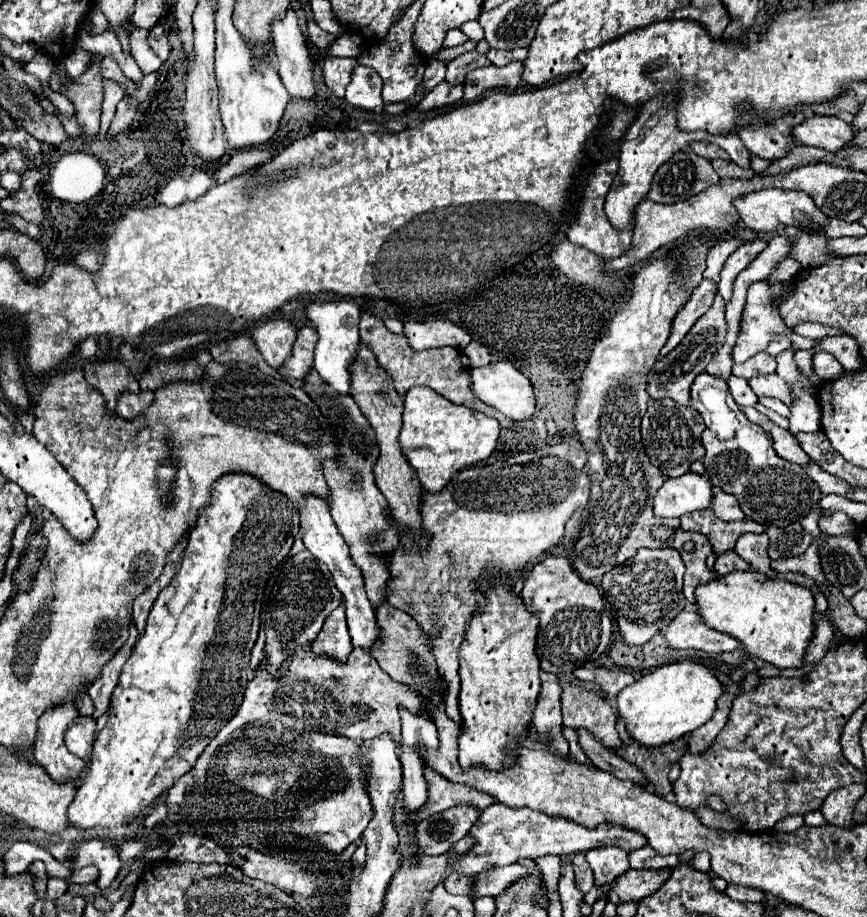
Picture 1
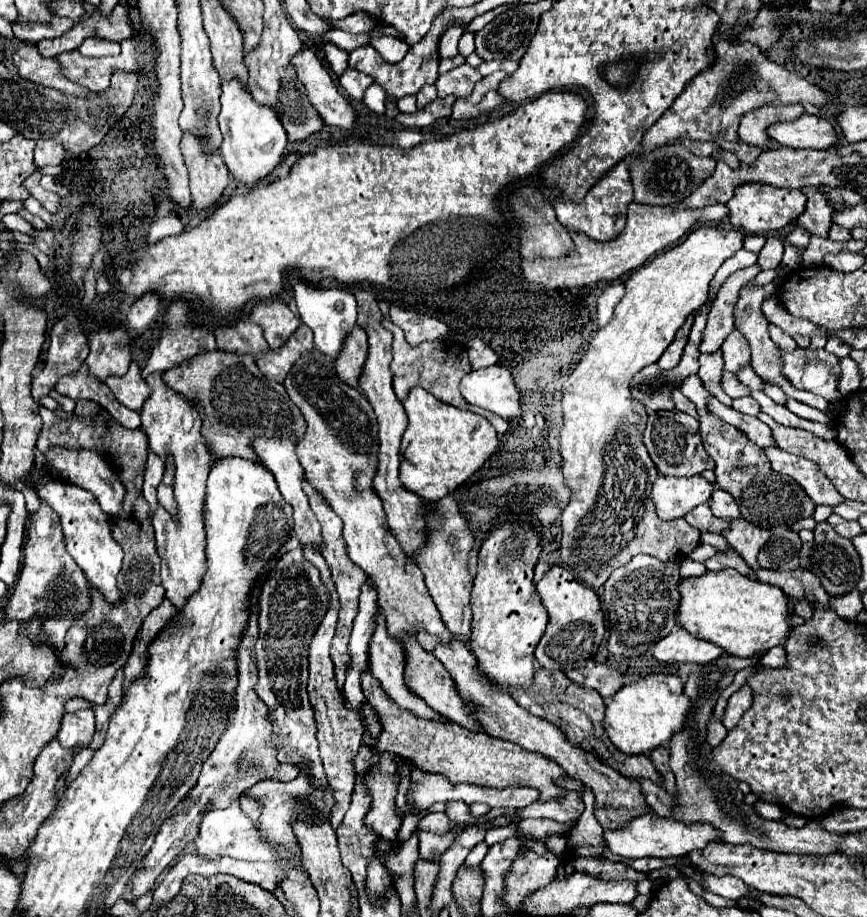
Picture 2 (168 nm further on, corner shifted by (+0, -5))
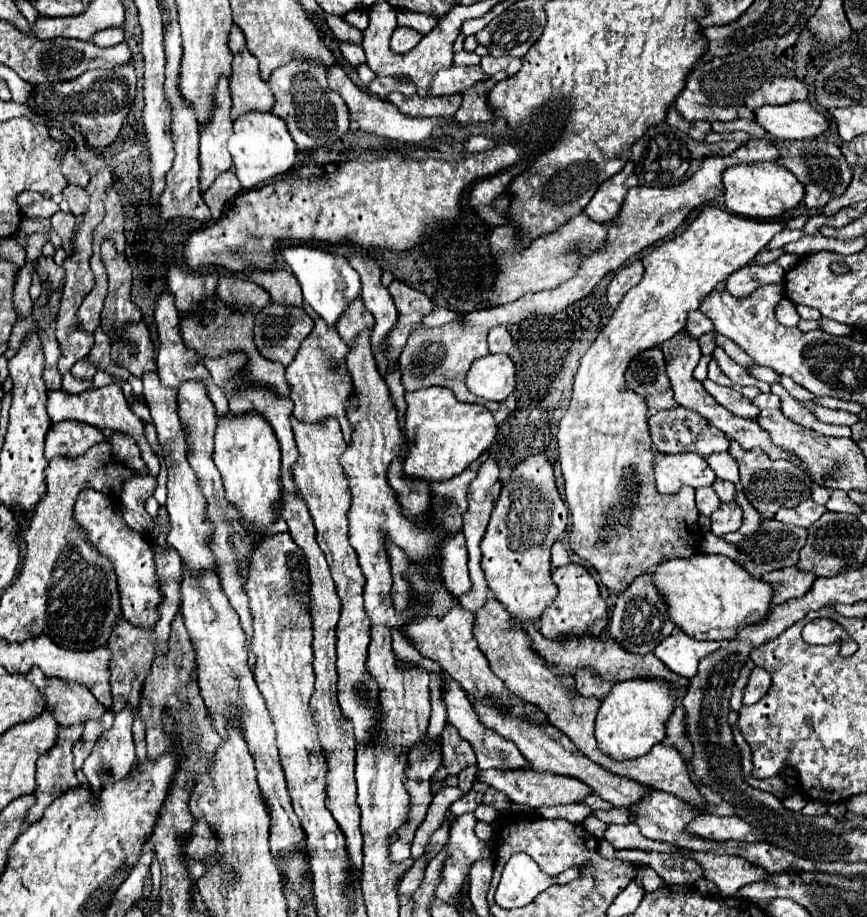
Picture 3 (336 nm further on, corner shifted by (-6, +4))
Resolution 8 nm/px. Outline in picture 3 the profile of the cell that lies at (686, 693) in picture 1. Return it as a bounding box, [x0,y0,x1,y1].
[595,680,675,760]

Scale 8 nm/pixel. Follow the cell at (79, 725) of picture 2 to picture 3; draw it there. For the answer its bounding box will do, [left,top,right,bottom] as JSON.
[45,678,105,726]

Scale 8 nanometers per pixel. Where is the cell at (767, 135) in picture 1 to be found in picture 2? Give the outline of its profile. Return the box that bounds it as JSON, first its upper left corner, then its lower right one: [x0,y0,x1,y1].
[739,105,803,151]

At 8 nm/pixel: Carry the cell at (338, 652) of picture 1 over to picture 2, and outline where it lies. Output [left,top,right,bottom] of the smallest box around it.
[303,547,363,829]

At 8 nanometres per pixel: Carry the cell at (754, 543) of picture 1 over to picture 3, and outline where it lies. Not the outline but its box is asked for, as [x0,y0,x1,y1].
[709,502,741,536]

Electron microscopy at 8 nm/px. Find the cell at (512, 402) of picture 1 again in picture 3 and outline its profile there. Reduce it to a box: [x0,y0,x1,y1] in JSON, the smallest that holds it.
[467,354,515,402]

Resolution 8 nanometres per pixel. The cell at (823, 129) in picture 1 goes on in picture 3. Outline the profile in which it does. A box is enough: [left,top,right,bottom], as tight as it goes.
[755,102,829,140]

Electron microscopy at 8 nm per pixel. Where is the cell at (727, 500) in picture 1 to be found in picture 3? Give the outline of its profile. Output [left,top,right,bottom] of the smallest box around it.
[713,480,735,502]

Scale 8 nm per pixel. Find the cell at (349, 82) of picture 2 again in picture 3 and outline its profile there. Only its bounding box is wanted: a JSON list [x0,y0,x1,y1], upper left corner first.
[341,42,365,68]

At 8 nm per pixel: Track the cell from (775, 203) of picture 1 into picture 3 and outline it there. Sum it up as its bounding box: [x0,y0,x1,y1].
[723,162,805,218]

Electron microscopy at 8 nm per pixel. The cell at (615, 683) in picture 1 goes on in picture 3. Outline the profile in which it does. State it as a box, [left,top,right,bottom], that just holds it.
[575,670,611,698]

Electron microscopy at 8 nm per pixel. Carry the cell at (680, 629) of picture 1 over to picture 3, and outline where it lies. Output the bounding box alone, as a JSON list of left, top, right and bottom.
[655,630,721,678]

